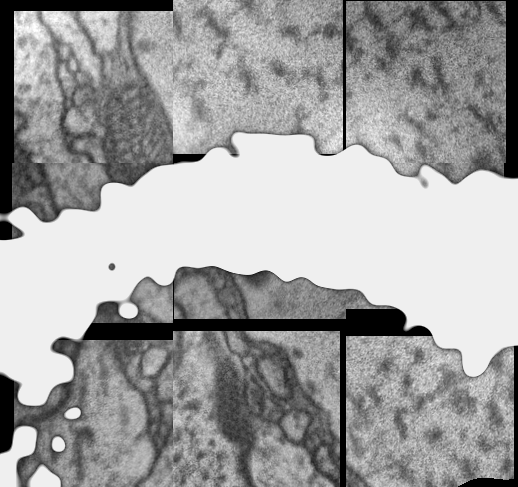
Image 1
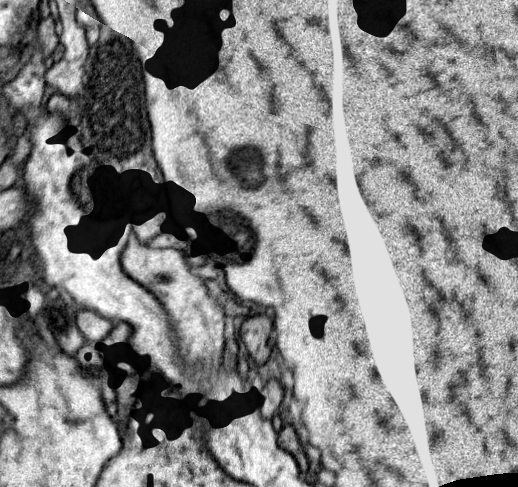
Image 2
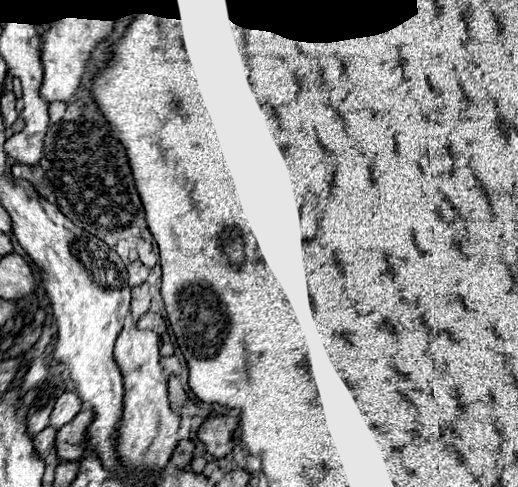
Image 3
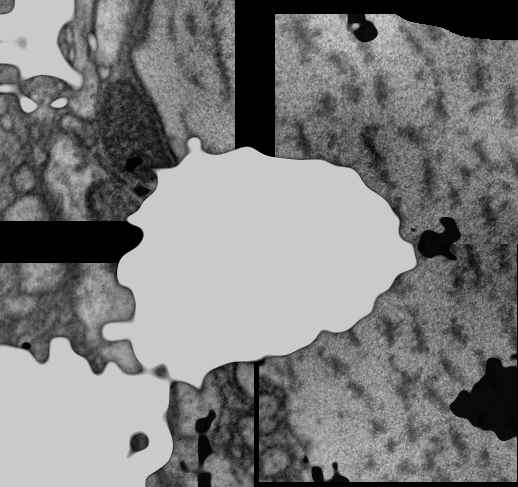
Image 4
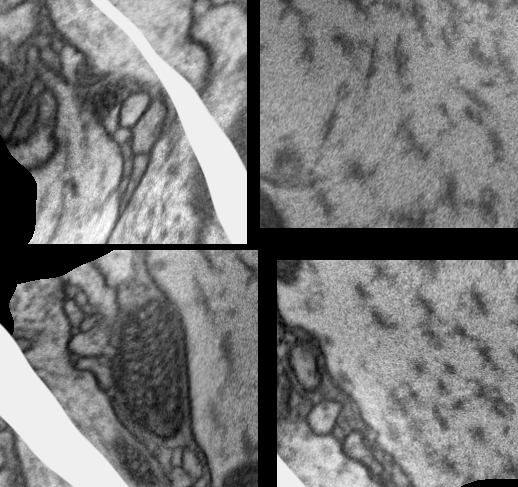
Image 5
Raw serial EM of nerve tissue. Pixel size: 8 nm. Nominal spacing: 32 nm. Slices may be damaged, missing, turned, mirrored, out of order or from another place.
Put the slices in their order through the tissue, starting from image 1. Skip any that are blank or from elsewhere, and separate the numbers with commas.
1, 5, 3, 2, 4

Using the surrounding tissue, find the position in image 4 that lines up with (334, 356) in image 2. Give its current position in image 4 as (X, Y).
(353, 434)

